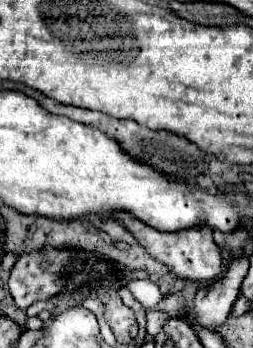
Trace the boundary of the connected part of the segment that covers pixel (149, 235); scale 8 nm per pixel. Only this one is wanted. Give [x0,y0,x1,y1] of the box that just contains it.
[117,213,223,283]

